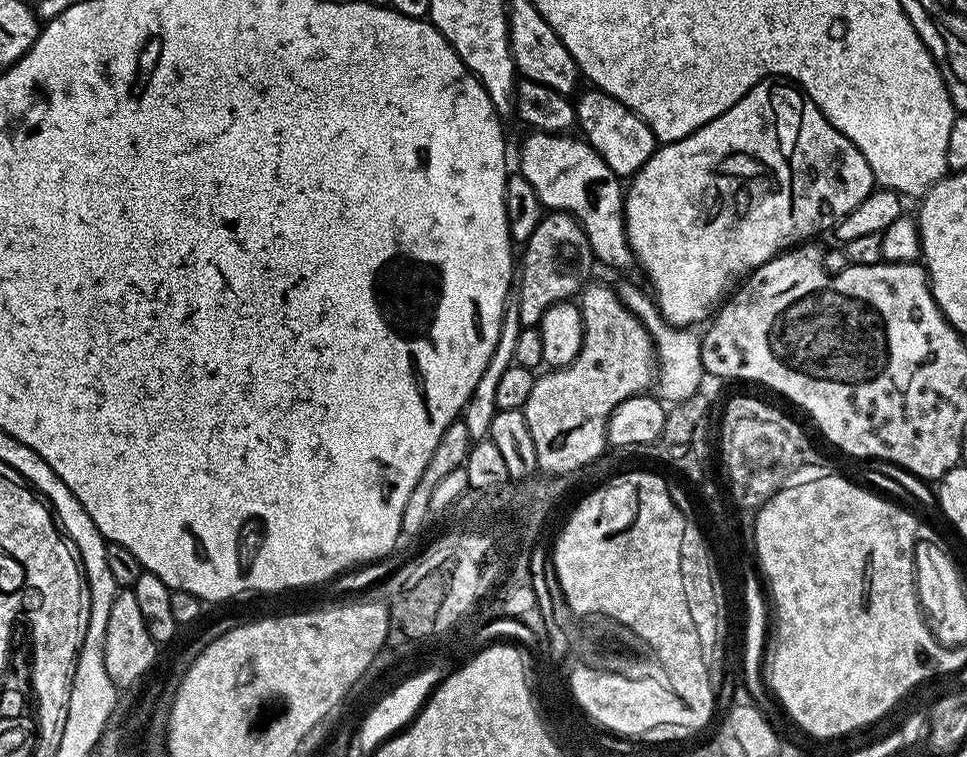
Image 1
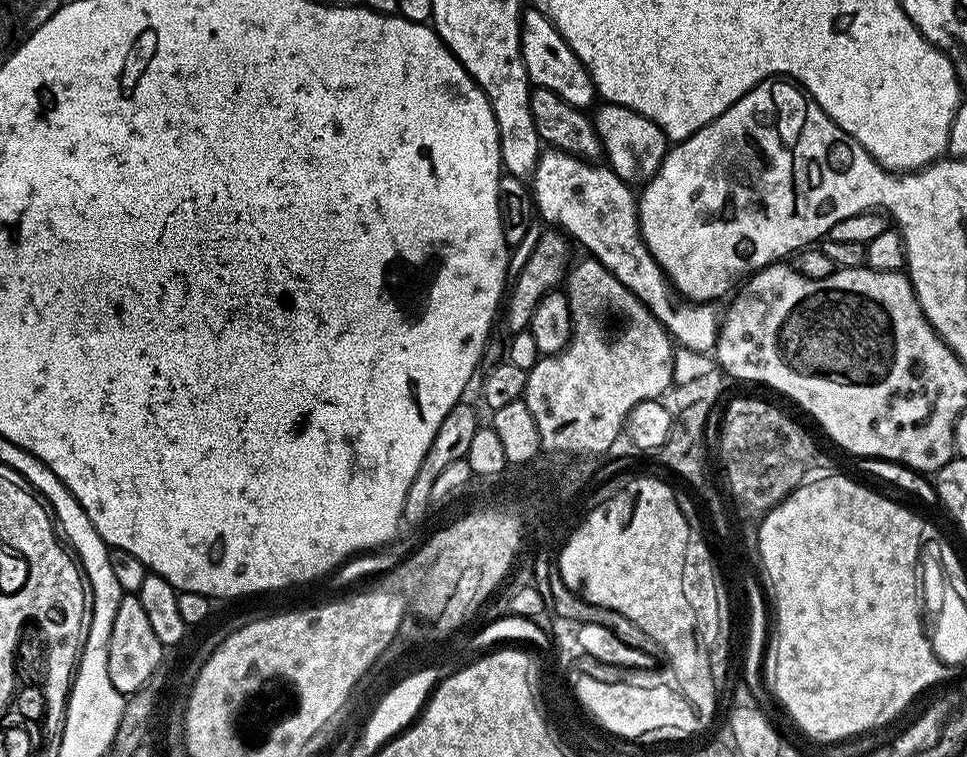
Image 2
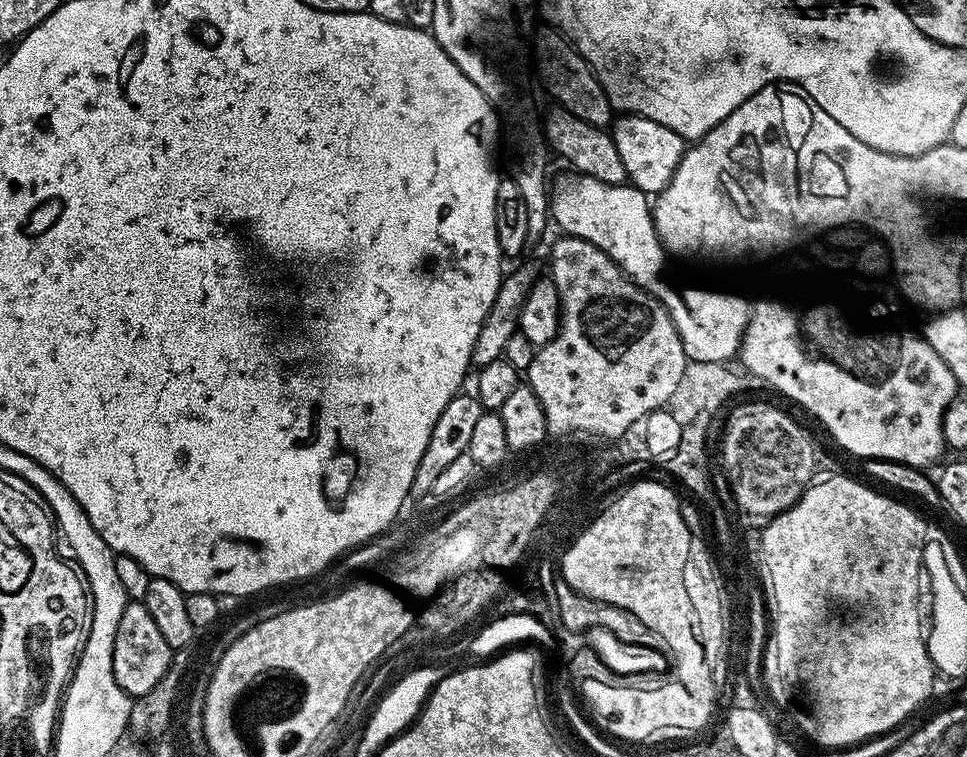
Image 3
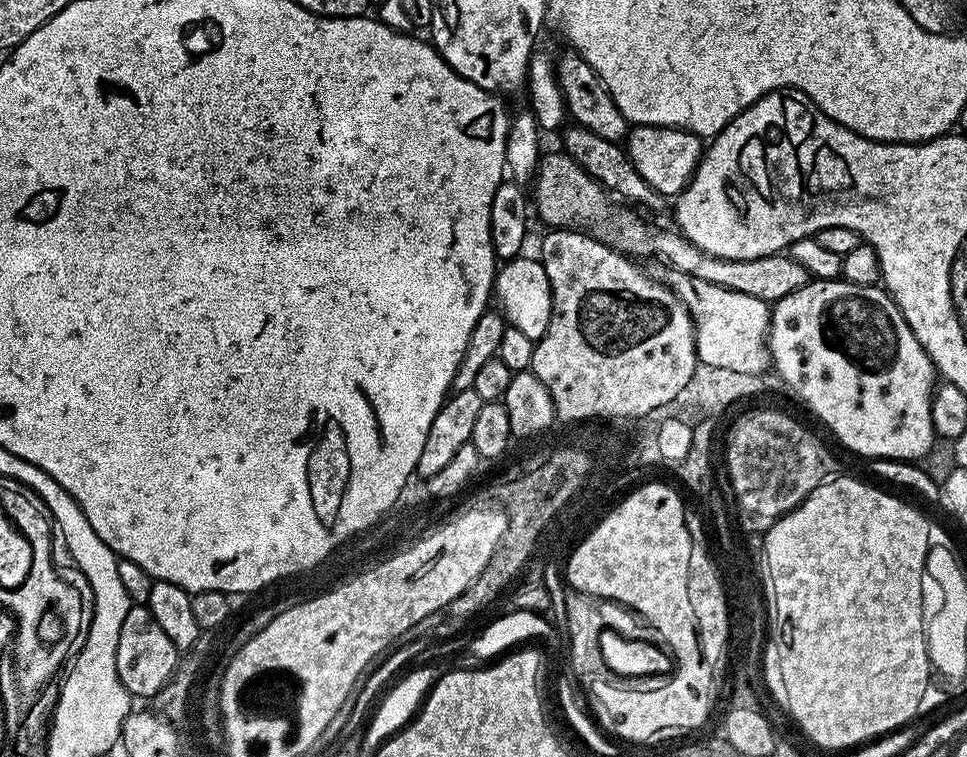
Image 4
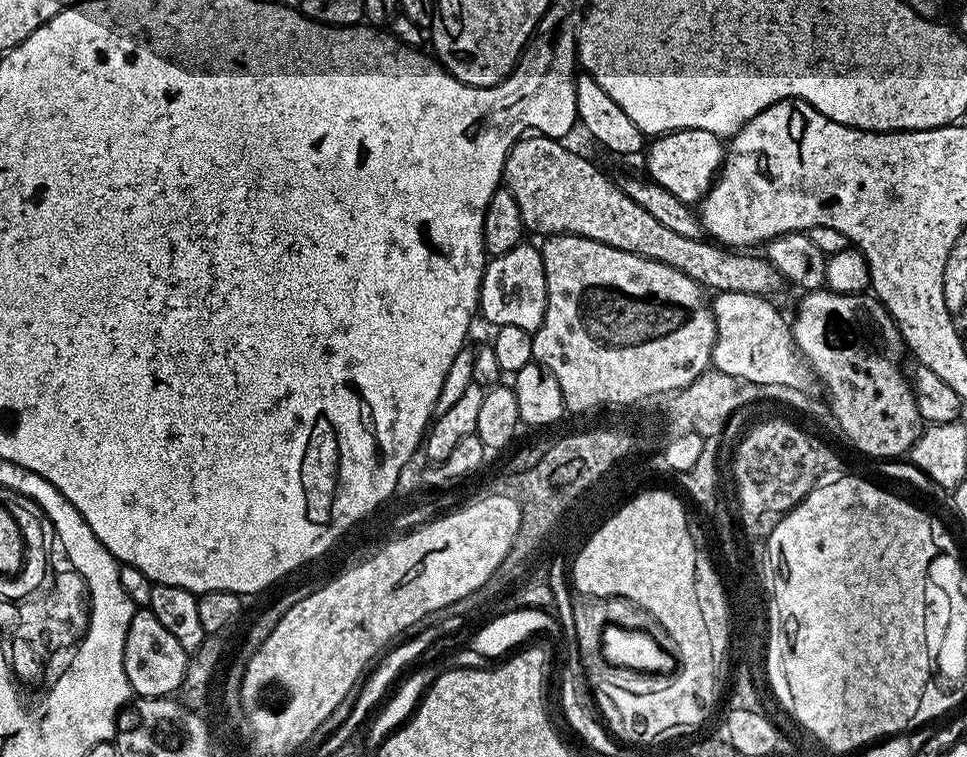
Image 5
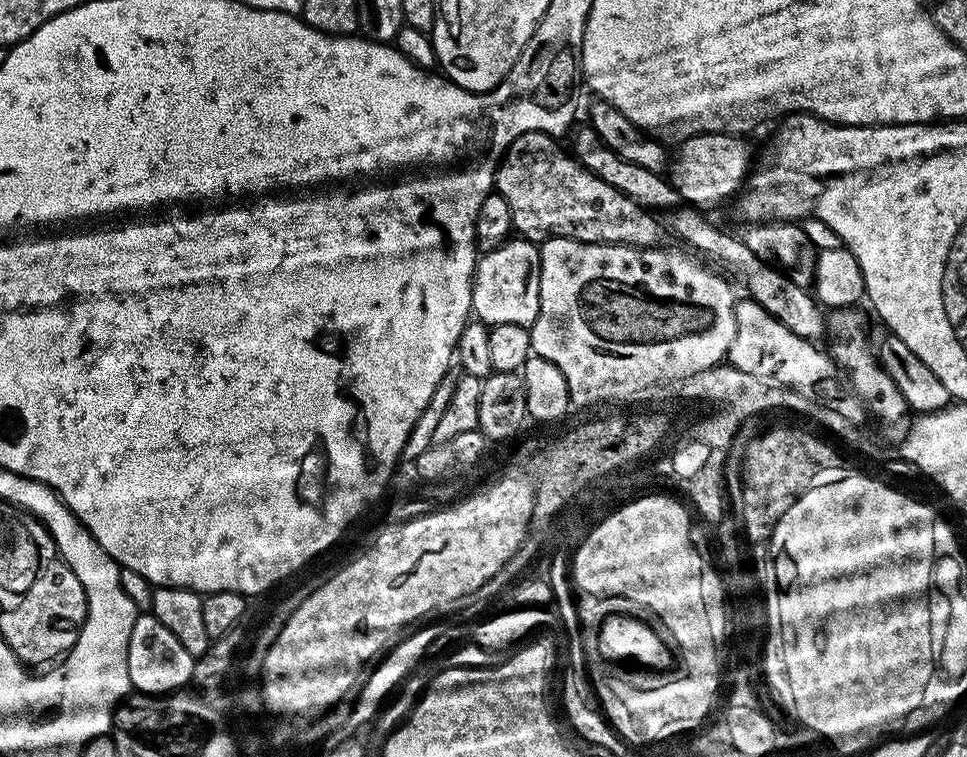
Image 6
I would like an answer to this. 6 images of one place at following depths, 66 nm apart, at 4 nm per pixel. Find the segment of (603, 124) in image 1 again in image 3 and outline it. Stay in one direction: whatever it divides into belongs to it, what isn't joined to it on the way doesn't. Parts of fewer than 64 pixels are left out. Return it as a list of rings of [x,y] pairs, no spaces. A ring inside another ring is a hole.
[[[630,112],[613,119],[610,133],[626,168],[627,181],[633,188],[658,194],[670,182],[670,178],[674,178],[674,170],[678,162],[682,162],[686,151],[686,141],[674,134],[670,126],[662,126],[650,118]]]

